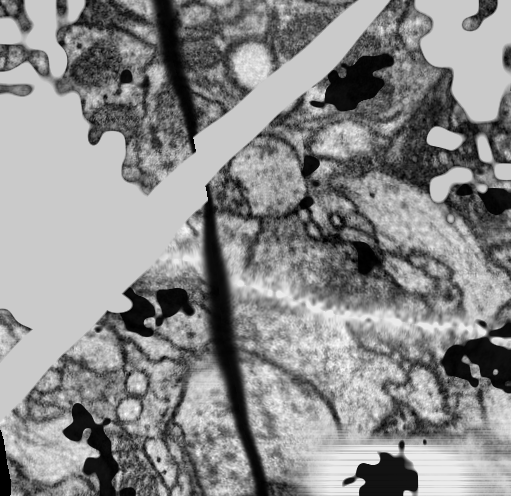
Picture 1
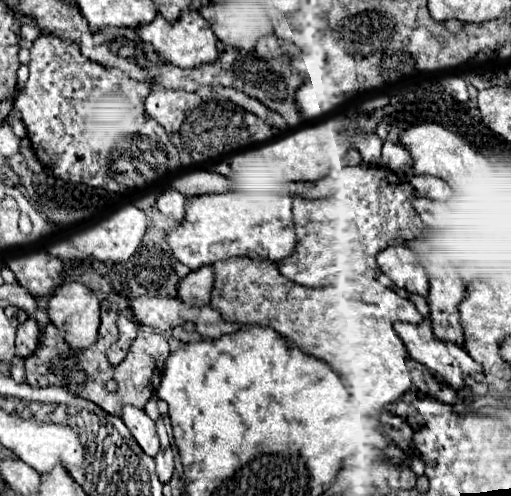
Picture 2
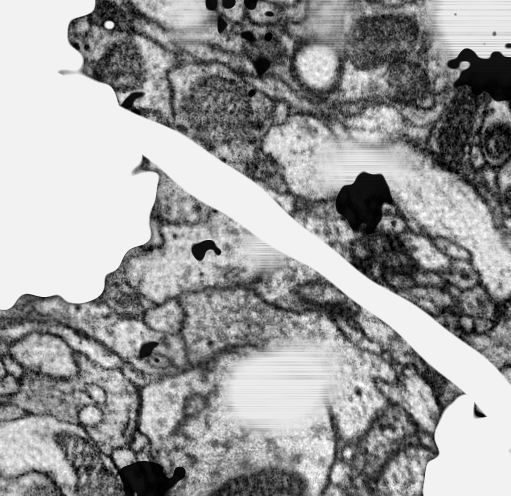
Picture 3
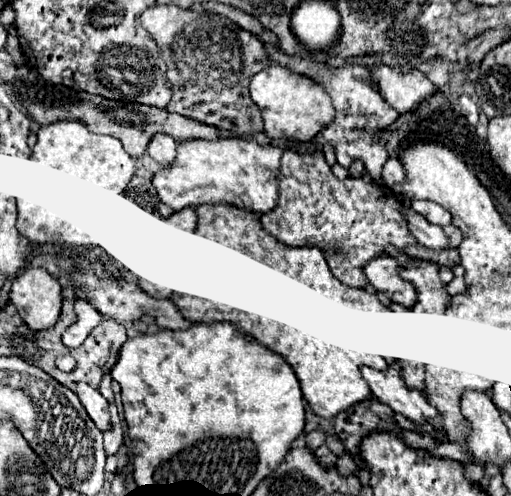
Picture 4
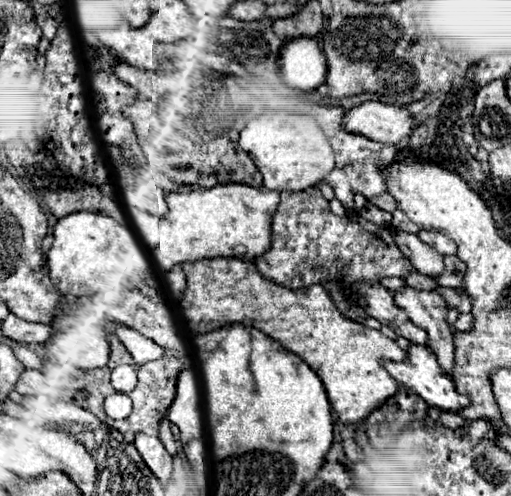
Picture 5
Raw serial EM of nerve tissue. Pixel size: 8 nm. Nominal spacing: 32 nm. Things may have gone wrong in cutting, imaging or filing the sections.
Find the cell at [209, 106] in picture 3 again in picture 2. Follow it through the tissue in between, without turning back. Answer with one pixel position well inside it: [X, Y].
[221, 144]

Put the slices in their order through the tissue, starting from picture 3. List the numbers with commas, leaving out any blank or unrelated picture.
3, 1, 5, 4, 2

